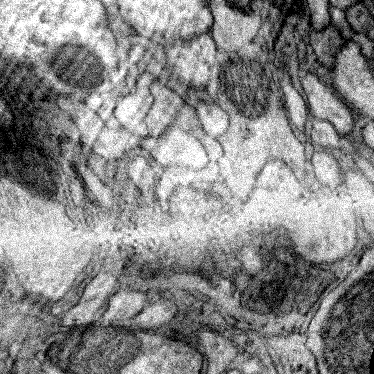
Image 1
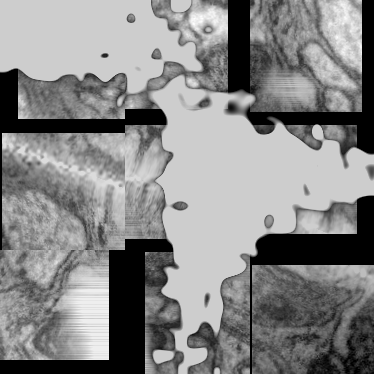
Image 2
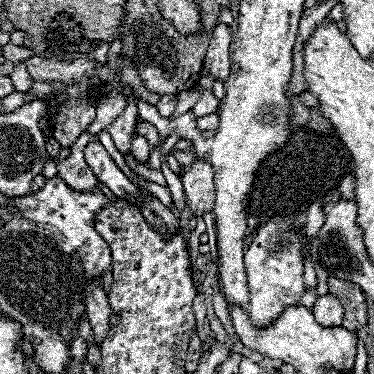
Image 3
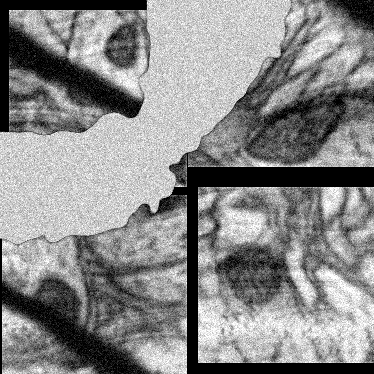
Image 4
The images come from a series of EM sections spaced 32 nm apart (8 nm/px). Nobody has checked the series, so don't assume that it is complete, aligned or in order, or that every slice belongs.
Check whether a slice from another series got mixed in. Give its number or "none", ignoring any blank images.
3

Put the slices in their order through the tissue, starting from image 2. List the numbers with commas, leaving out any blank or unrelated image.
2, 1, 4

